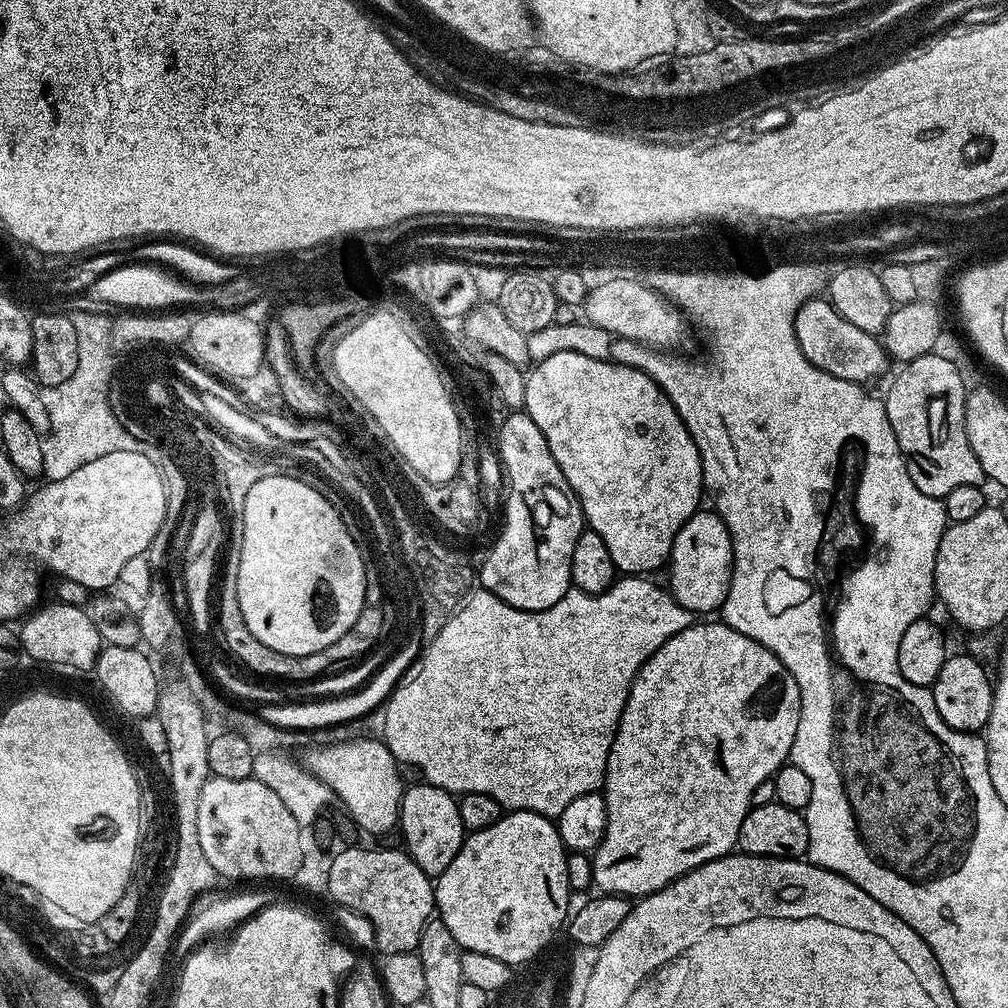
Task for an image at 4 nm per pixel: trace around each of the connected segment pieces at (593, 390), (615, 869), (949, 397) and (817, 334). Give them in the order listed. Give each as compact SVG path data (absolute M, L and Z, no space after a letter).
M564 352L556 353L544 361L537 363L526 376L526 402L523 411L542 430L546 442L550 446L550 454L554 454L554 462L562 470L569 488L580 501L580 511L584 514L587 527L606 542L606 550L610 550L610 558L614 558L617 569L624 574L652 574L655 568L660 568L669 563L672 555L672 543L678 534L678 530L701 507L700 492L705 491L704 464L700 461L698 446L692 441L692 435L682 422L682 418L676 413L676 407L670 402L670 398L662 391L654 381L642 370L631 368L625 364L618 364L611 359L595 360L583 354Z
M693 622L674 634L662 645L638 670L628 695L614 742L610 746L608 765L604 775L602 795L606 802L606 830L600 844L591 853L592 883L601 893L613 896L639 898L662 890L672 880L686 875L690 870L706 862L727 856L736 848L738 830L742 830L742 818L746 818L752 807L752 795L762 782L771 780L776 771L791 757L794 738L798 734L800 717L800 691L786 666L769 648L757 640L751 640L746 634L734 630L728 624L699 624Z
M929 354L909 360L901 368L904 369L893 378L883 401L914 486L922 494L943 498L957 486L983 485L986 477L982 462L978 462L966 434L966 391L954 360Z
M813 298L796 311L796 337L802 354L818 370L834 374L834 378L849 380L852 384L867 385L867 380L880 376L890 364L890 357L883 343L873 333L858 330L858 326L846 322L824 298Z

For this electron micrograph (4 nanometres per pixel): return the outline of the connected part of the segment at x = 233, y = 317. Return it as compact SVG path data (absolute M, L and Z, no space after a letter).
M208 310L205 316L196 316L192 321L192 334L188 337L187 347L192 347L192 352L201 360L199 363L211 375L217 378L223 378L225 381L241 382L257 374L260 368L265 367L265 333L261 325L256 325L248 316L243 316L244 312L240 310Z

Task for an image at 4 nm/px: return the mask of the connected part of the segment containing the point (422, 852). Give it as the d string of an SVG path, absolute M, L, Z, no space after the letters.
M419 782L413 788L403 789L400 802L398 832L404 835L403 847L412 861L433 878L441 876L454 862L458 850L464 845L466 835L462 826L462 818L458 818L457 797L453 793L435 788L433 784Z

